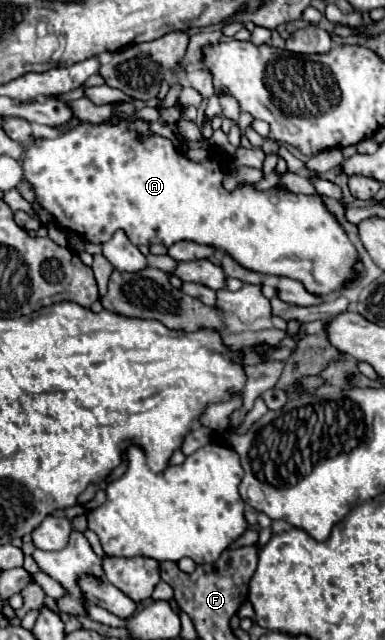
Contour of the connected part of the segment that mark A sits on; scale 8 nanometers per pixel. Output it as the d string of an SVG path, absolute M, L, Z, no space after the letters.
M112 117L110 125L100 127L78 123L60 137L42 139L42 147L24 153L24 179L32 183L38 201L52 213L60 227L78 233L90 243L104 243L118 229L122 229L134 245L162 243L170 247L182 239L198 241L224 249L250 271L296 279L314 295L328 295L356 279L356 263L360 261L360 255L346 237L342 225L322 203L320 195L296 195L284 189L254 191L252 185L226 191L222 187L222 165L226 161L222 155L214 155L204 163L194 163L172 147L168 139L142 139L136 133L146 135L148 123L128 123L118 117Z

